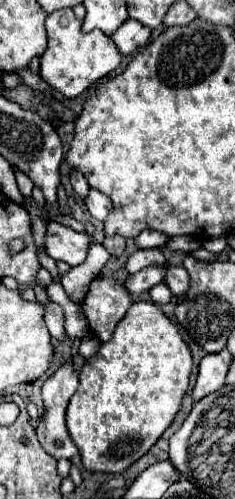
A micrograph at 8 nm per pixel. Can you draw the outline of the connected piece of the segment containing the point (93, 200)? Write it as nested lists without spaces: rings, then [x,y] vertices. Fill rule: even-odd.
[[[91,189],[91,191],[89,191],[89,197],[85,199],[85,205],[87,205],[89,213],[91,213],[97,221],[105,221],[105,219],[107,219],[107,215],[109,215],[109,211],[113,209],[111,199],[109,199],[107,195],[103,195],[103,193],[99,193],[99,191],[95,191],[95,189]]]

